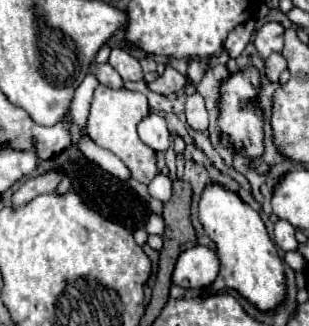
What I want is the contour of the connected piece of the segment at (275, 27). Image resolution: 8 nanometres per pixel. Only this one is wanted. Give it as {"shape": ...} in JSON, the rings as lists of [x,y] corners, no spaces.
{"shape":[[[277,21],[265,23],[261,29],[255,33],[255,47],[263,59],[267,59],[271,53],[283,49],[283,25]]]}

